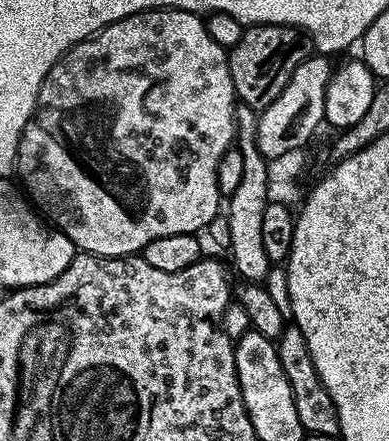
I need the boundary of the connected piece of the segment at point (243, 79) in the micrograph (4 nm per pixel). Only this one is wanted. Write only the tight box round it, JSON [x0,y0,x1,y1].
[228,24,311,110]

